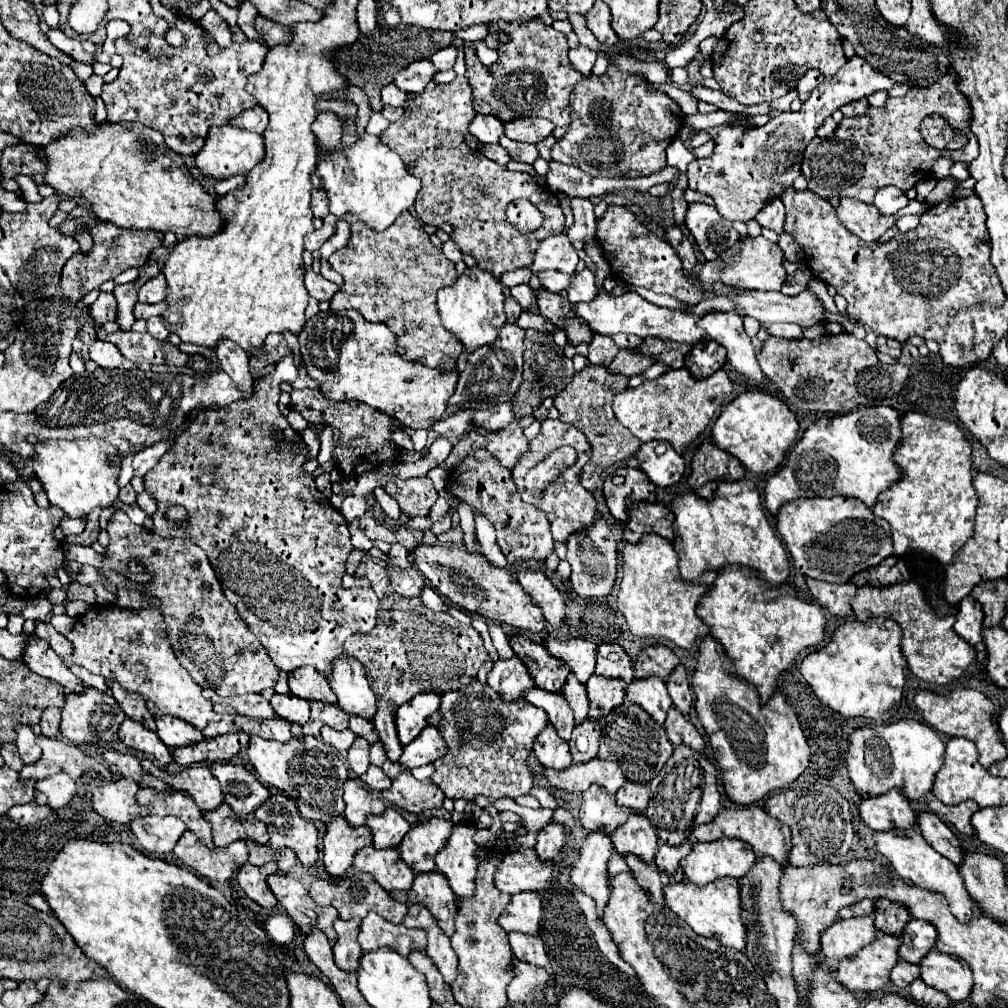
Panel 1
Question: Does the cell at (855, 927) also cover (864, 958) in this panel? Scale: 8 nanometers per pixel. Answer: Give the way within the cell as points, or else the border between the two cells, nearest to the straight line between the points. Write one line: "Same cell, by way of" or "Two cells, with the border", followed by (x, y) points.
Two cells, with the border (831, 962), (853, 956), (859, 949), (865, 948), (871, 941), (878, 938), (880, 934)

